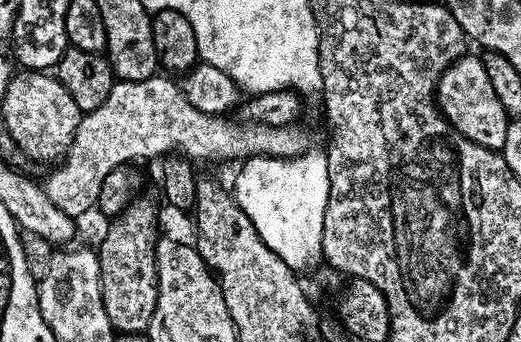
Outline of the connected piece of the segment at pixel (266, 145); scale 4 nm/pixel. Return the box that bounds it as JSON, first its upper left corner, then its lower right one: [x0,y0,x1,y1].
[42,74,309,218]

